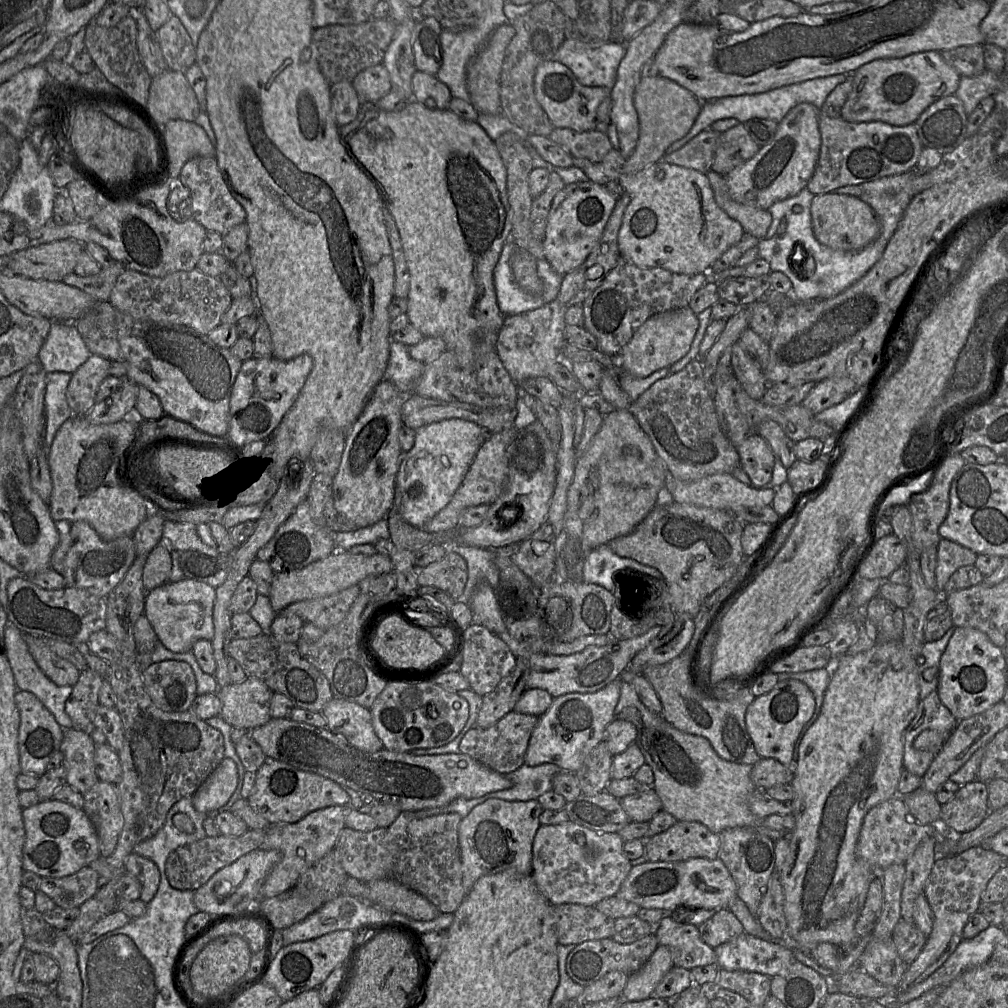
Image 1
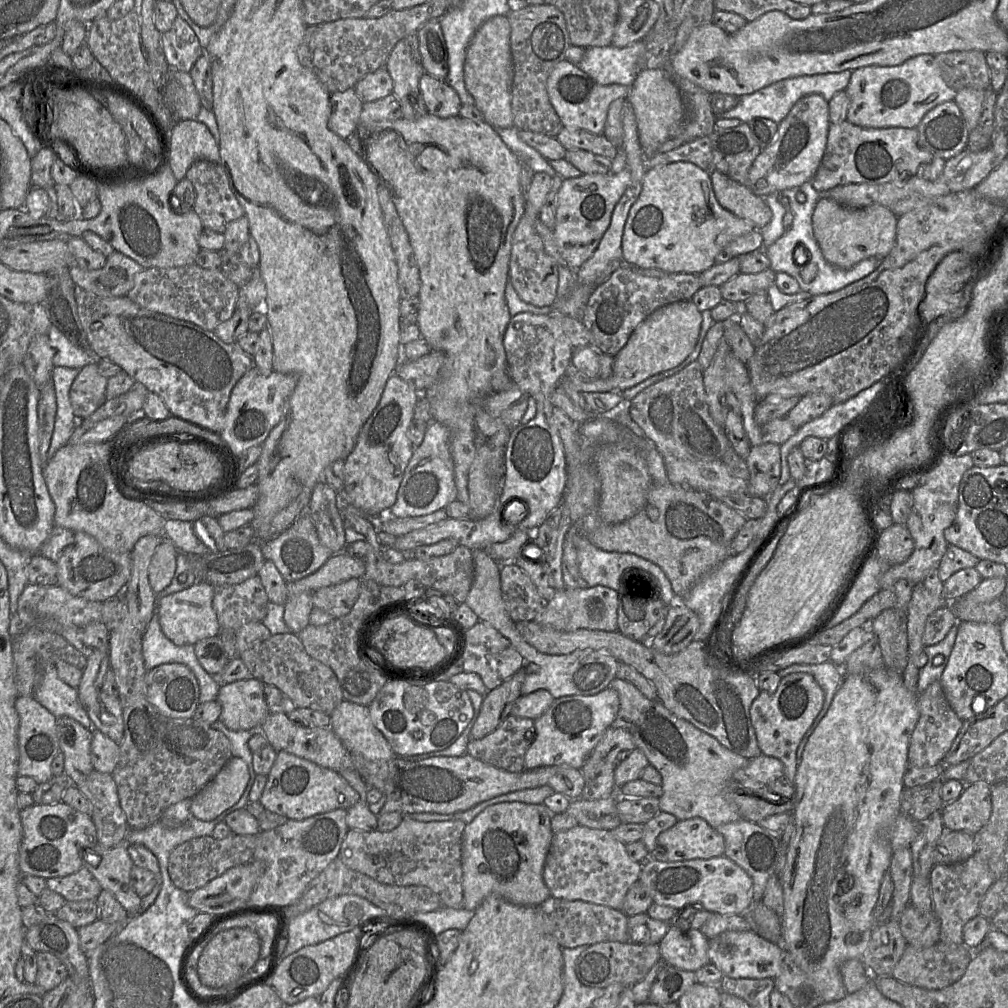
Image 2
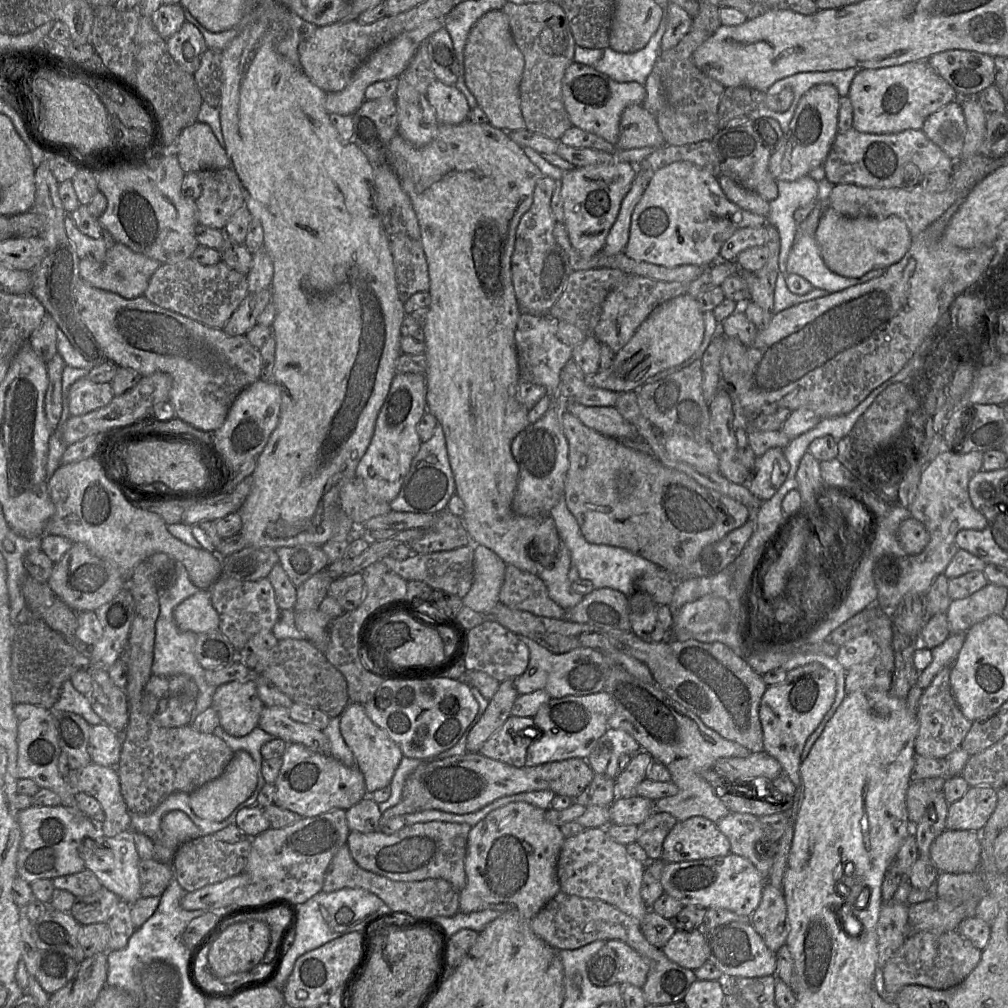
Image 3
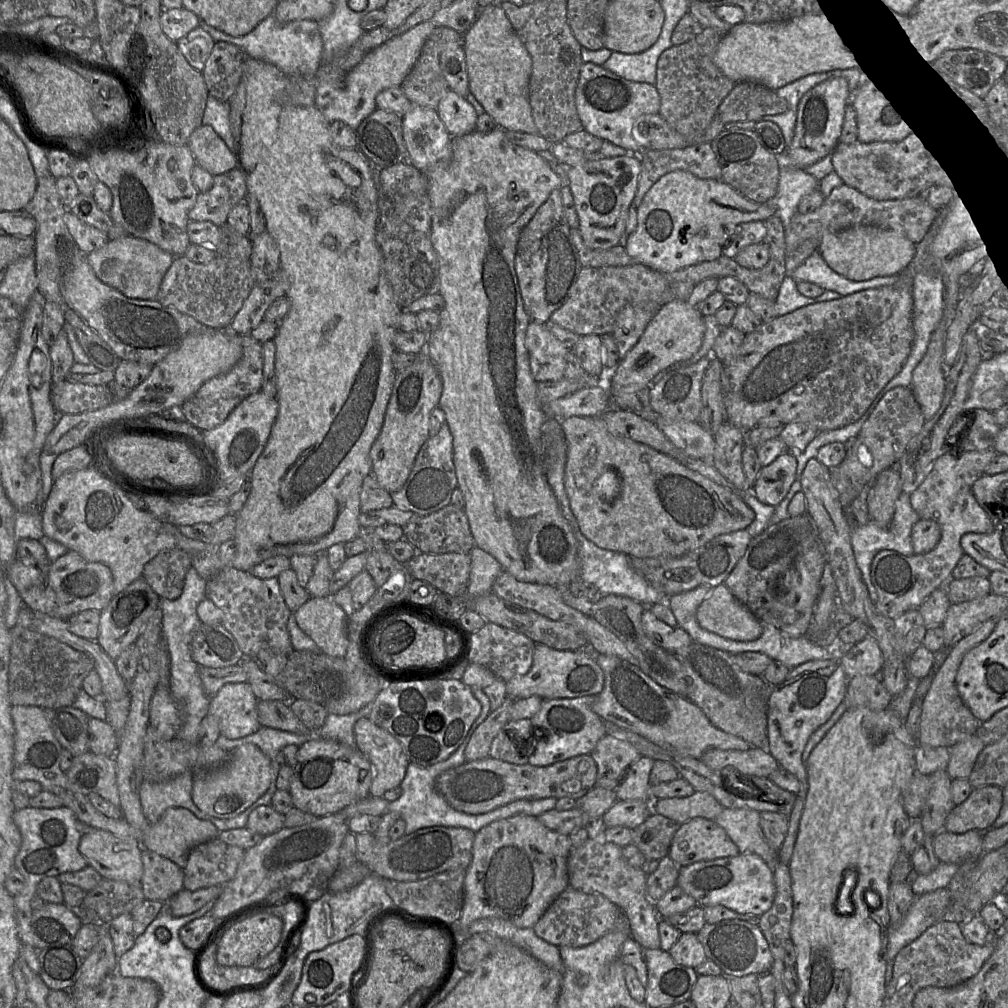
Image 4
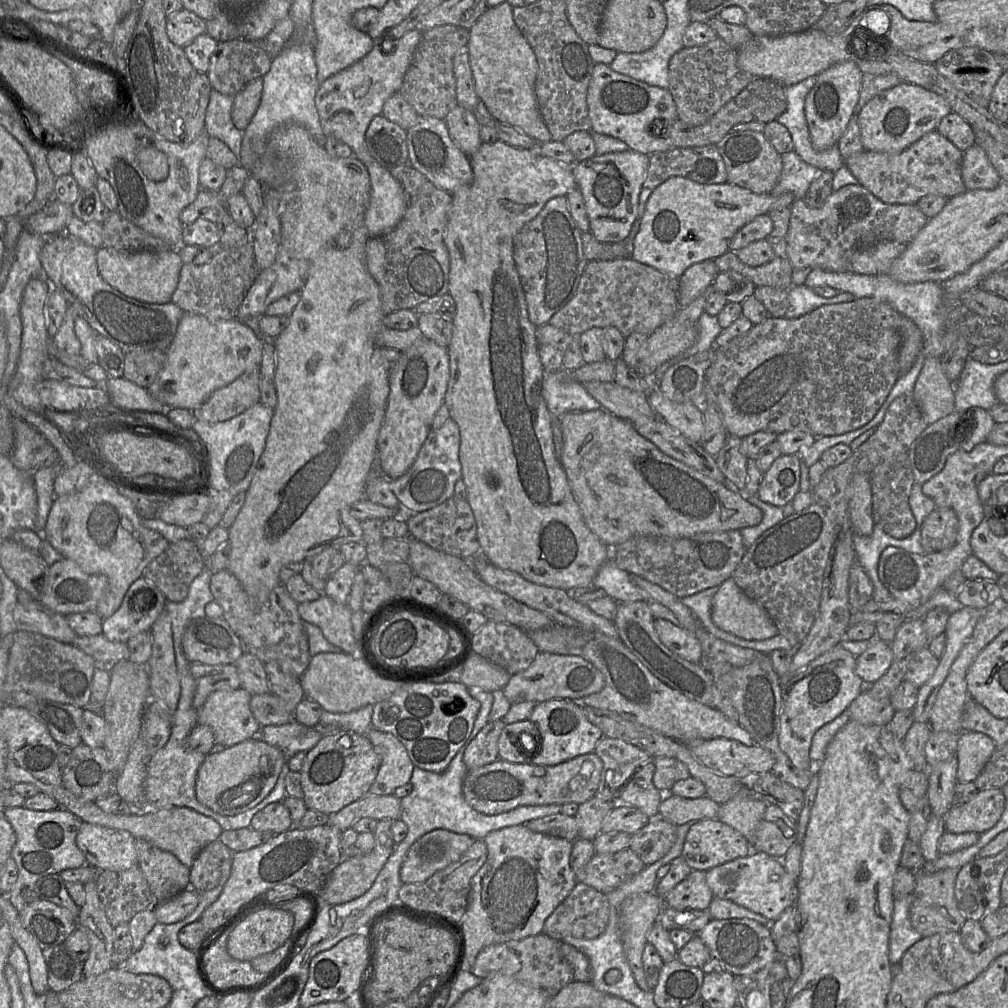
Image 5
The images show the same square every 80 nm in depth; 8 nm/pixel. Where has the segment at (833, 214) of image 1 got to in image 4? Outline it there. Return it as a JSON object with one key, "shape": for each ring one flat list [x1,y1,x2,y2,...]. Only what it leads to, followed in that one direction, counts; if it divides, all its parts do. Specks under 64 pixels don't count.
{"shape":[[859,225,825,233,818,251,828,266,841,276,864,281,880,276,899,275,905,271,915,256,916,244,894,230]]}

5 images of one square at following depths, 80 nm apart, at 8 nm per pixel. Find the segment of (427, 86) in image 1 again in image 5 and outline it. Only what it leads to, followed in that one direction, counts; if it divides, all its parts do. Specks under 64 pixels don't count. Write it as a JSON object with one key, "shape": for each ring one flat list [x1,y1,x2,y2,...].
{"shape":[[460,105,454,107,444,119,449,134,461,151,470,157,482,144,480,124,473,111]]}

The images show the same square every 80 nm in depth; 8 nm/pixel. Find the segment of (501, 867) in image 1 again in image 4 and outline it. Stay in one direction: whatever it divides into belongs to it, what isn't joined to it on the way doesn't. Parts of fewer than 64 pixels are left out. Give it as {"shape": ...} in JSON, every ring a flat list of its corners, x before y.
{"shape":[[518,814,483,827,475,834,472,860,464,880,464,903,457,923,460,941,468,937,470,924,482,918,502,918,519,928,533,928,555,899,569,887,567,861,571,851,568,835,544,826,536,816]]}

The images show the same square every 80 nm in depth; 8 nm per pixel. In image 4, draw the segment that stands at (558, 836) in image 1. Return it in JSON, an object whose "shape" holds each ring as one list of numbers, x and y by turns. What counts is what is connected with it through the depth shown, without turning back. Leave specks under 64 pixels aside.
{"shape":[[594,829,583,845,571,849,567,861,569,886,586,894,601,894,608,898,627,916,631,937,644,949,658,949,660,916,647,896,646,871,629,865,623,857,623,847,601,839,597,834,600,830]]}

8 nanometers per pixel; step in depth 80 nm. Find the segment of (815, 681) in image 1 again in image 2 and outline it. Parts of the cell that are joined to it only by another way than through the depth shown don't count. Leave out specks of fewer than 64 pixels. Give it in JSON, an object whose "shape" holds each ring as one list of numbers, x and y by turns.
{"shape":[[832,661,822,664,793,664,777,672,782,678,794,673,806,673,814,677,824,692,823,707,810,728,816,728,827,713,833,697,846,676,846,670,840,670]]}

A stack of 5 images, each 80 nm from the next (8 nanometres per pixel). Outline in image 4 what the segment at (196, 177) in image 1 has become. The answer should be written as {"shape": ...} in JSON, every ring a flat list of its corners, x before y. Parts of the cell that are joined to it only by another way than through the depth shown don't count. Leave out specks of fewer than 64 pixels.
{"shape":[[236,167,226,173,215,175,212,187,208,191,198,194,196,204,188,213,189,221,209,221,220,227,227,222,232,208,245,201,246,194,246,177,240,168]]}

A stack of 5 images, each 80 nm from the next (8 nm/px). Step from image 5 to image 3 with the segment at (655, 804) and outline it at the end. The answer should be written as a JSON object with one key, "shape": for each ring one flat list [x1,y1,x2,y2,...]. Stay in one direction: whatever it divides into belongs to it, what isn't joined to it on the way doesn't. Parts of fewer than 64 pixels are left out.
{"shape":[[643,750,625,760,622,770,615,779,617,797,636,795,636,787,646,779,647,770,653,761,652,756]]}

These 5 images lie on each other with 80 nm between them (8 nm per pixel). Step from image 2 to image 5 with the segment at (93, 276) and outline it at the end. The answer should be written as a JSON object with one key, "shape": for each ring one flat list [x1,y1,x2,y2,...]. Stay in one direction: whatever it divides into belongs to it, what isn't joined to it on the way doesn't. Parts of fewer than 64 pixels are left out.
{"shape":[[101,247,97,249,96,257,99,273,109,285,127,297,151,304,171,302,184,264,178,250,131,252]]}

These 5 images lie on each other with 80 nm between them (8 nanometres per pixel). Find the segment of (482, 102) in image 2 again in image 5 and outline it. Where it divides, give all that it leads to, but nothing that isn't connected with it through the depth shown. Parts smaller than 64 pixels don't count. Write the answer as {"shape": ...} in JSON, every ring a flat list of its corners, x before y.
{"shape":[[504,2,488,8,469,32,467,48,475,91,493,118,537,141,552,140,536,100,537,58,513,19,513,6]]}

